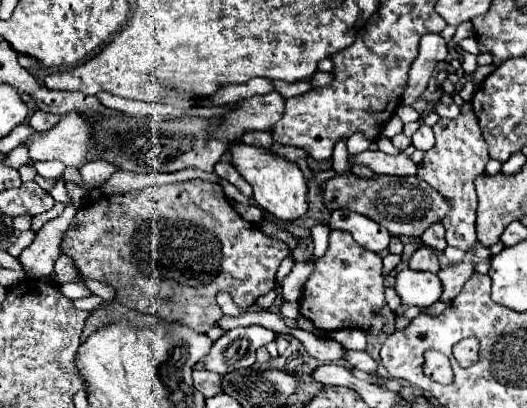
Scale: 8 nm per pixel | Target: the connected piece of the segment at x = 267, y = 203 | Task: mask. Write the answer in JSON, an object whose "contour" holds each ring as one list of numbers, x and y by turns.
{"contour":[[238,143,238,149,230,149,230,161,238,169,238,173,252,185,254,201,262,209,286,221,294,221,296,217,304,217,308,213,308,185,296,163,272,151,244,145,244,143]]}

